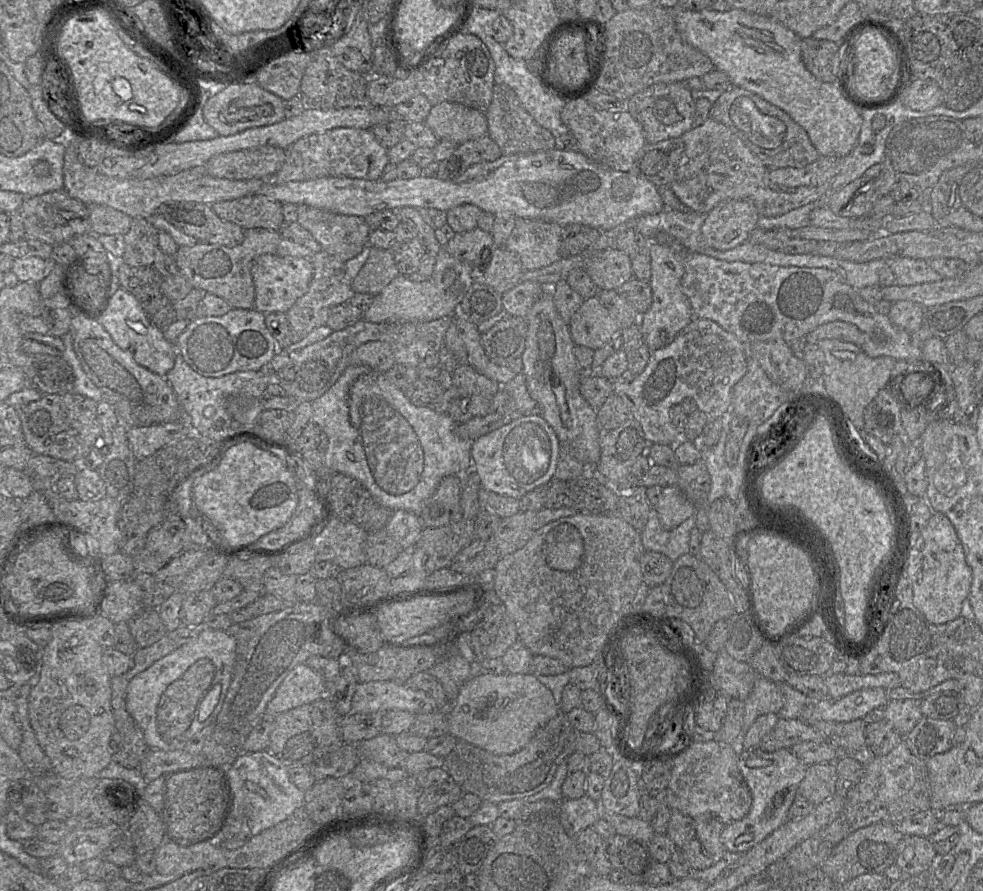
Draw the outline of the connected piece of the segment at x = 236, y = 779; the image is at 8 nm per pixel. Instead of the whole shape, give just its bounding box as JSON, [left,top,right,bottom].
[224,750,305,836]

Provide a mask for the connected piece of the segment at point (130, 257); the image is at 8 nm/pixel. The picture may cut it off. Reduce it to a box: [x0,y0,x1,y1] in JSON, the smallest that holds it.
[120,218,178,277]

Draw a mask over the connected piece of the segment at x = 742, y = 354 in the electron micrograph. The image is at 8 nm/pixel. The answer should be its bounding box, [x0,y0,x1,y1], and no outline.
[612,318,748,445]

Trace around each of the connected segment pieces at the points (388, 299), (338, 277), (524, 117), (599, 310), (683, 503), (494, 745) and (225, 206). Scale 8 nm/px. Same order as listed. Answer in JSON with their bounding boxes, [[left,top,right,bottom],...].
[[362,247,474,323],[285,250,354,344],[485,84,555,155],[569,295,621,350],[652,485,697,530],[445,673,560,755],[211,194,284,232]]

